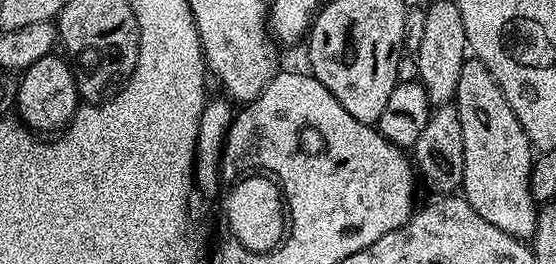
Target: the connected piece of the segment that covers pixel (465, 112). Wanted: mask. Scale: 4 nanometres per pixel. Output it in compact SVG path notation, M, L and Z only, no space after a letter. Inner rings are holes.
M467 57L453 99L463 125L464 170L460 187L466 202L484 220L514 238L533 239L539 207L530 191L530 172L536 161L528 136L516 120L500 84L478 58Z

